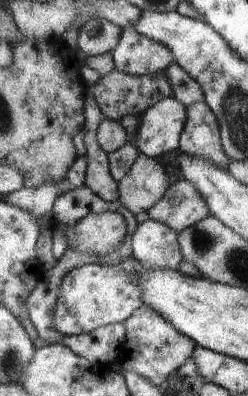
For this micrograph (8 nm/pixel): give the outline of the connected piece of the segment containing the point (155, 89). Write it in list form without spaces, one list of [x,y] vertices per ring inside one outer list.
[[[115,69],[109,76],[98,79],[97,83],[88,88],[88,92],[96,98],[97,104],[105,119],[121,122],[125,116],[134,116],[138,120],[154,104],[157,104],[163,97],[172,96],[171,84],[165,73],[157,73],[150,77],[132,77]]]

